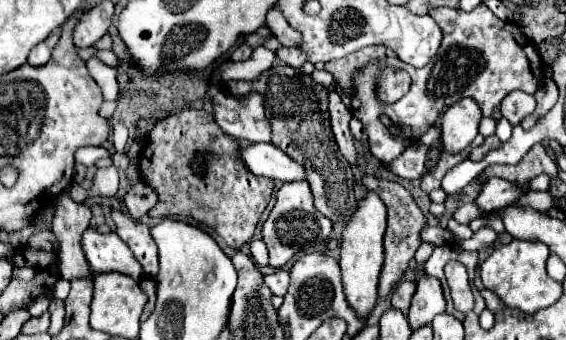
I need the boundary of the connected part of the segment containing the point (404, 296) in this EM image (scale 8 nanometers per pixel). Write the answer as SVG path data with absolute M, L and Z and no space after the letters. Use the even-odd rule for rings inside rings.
M408 281L400 283L400 285L394 289L392 297L390 297L392 307L400 309L402 313L406 313L406 311L408 311L408 307L410 307L410 299L412 299L414 291L416 291L416 283L408 283Z

